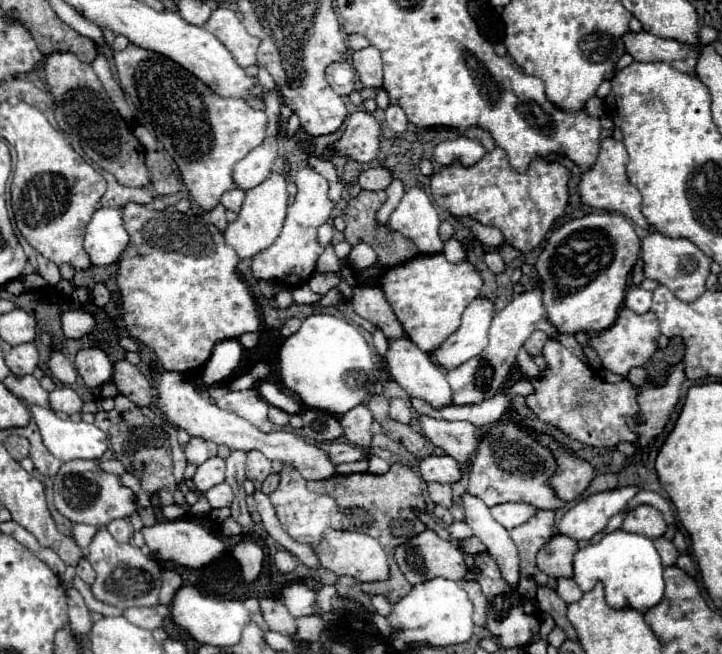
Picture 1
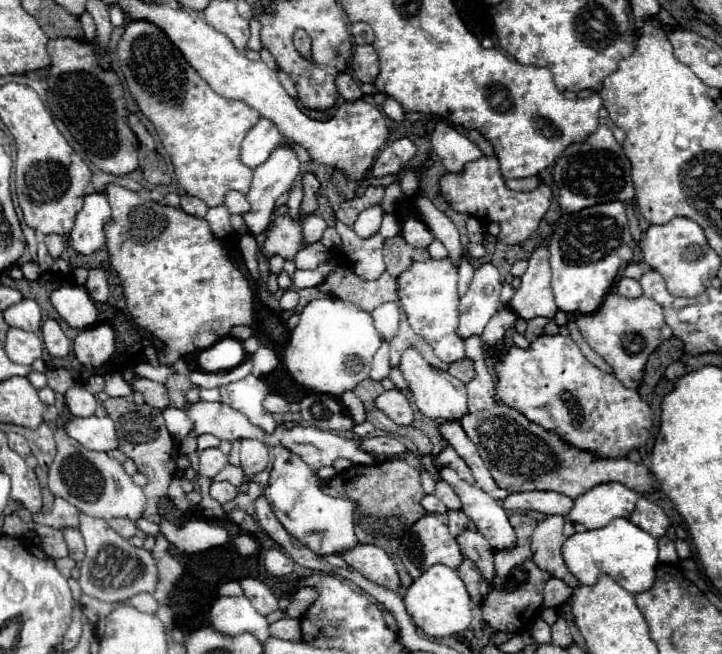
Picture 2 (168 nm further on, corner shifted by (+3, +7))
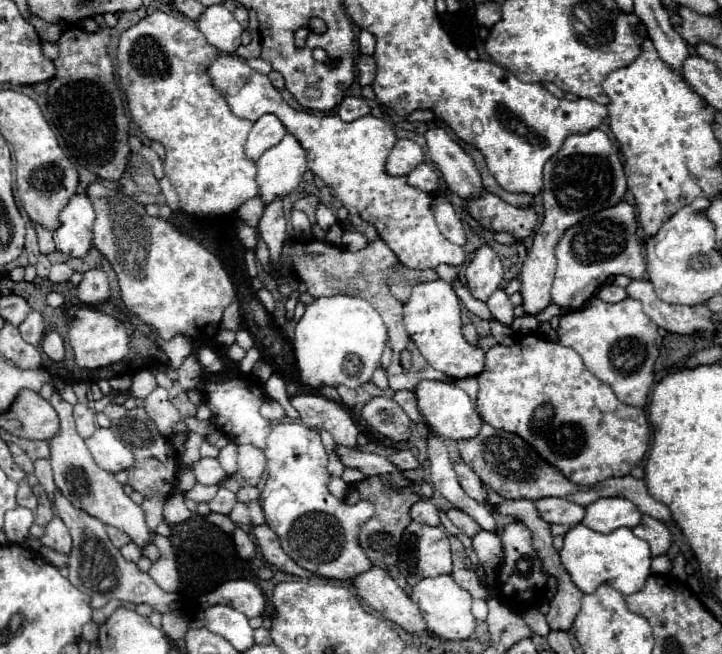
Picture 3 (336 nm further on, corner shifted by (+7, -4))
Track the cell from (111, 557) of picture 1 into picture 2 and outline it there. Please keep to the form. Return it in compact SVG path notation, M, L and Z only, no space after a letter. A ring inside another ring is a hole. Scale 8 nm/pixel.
M80 512L78 530L86 542L86 556L80 562L80 588L82 594L94 596L102 602L120 602L140 592L154 592L158 584L158 568L152 554L144 548L132 546L126 538L116 534L106 520L92 518Z

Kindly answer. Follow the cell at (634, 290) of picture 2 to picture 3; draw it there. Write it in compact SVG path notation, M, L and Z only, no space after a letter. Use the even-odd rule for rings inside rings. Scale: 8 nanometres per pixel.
M604 285L600 291L598 291L598 297L602 301L608 301L608 303L618 303L618 301L624 301L628 297L626 289L624 287L618 287L618 285Z

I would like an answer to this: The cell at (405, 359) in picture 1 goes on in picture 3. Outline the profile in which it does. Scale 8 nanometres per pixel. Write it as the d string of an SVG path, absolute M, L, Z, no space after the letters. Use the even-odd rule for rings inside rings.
M420 381L414 389L418 399L418 411L424 417L424 421L432 427L434 433L442 435L444 439L470 439L480 431L480 415L476 411L476 405L470 401L470 397L456 387L454 383L444 381Z

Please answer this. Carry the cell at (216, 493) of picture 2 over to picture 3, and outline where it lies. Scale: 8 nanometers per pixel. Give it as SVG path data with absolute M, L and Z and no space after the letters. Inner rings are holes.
M220 487L220 491L216 493L216 497L214 497L208 505L210 505L210 511L214 511L214 513L222 513L222 515L228 515L228 513L232 511L234 503L236 503L236 495L230 493L228 489Z

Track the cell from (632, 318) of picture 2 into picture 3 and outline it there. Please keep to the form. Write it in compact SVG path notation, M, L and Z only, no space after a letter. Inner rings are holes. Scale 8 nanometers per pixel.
M592 297L580 311L570 311L560 317L560 343L572 347L586 367L604 383L608 383L616 397L632 407L644 407L652 381L654 361L660 349L660 335L656 323L642 311L636 299L620 303L604 303Z

